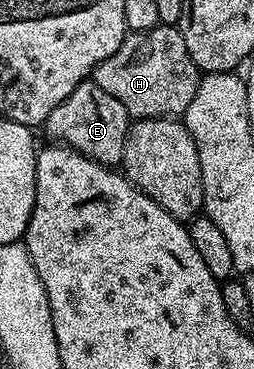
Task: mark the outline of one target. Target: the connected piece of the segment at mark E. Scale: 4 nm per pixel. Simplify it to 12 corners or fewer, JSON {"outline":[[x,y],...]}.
{"outline":[[88,78],[53,106],[52,141],[119,166],[133,118]]}

